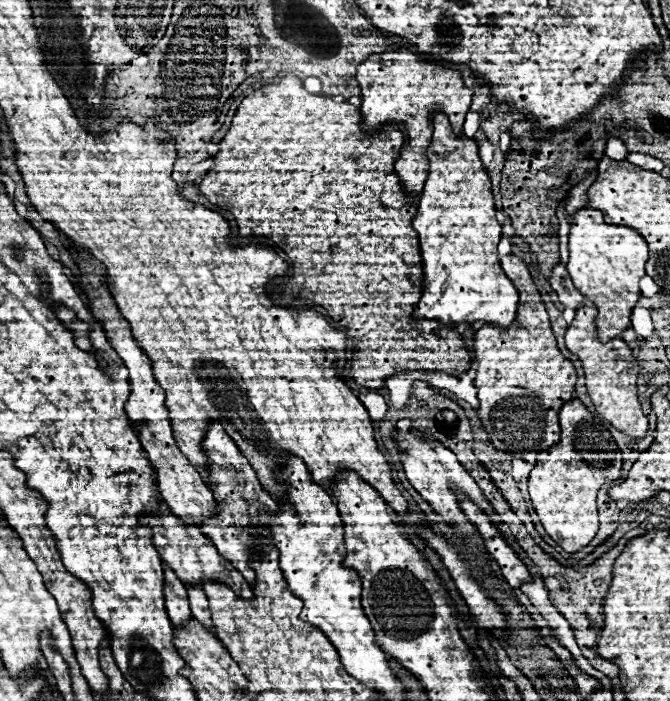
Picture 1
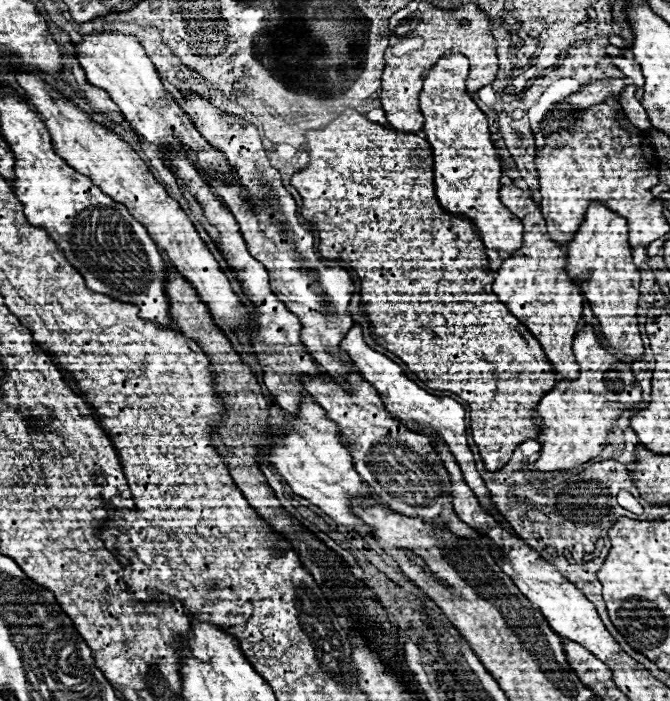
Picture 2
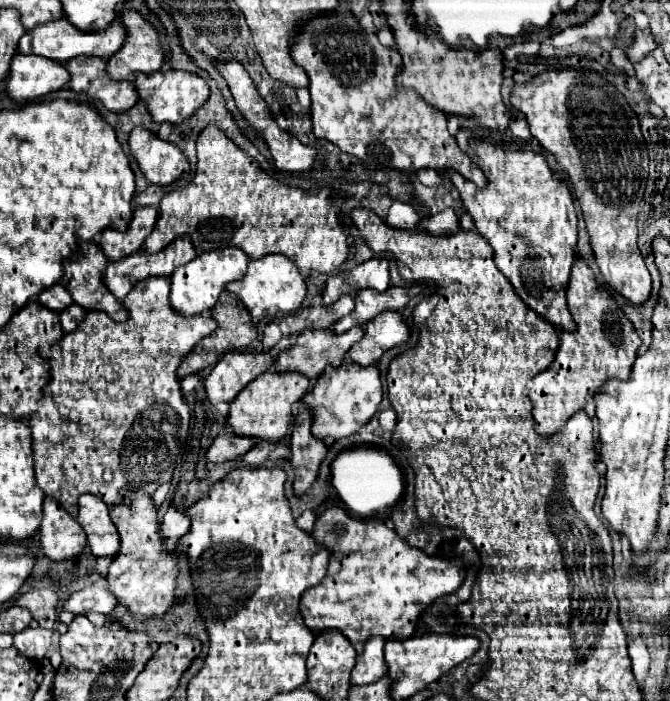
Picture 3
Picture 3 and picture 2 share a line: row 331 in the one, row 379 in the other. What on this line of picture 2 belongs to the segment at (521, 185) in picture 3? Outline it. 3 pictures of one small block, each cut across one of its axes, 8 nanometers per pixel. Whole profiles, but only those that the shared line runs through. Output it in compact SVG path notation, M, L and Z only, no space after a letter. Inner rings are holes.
M508 184L500 188L500 200L512 214L516 214L524 222L524 244L516 254L504 260L504 264L496 272L496 280L492 284L494 294L540 342L554 372L562 380L576 380L578 364L574 360L572 340L578 332L584 298L580 288L576 288L572 278L564 272L566 250L550 240L546 222L540 214L540 206L526 192L522 192L514 184Z

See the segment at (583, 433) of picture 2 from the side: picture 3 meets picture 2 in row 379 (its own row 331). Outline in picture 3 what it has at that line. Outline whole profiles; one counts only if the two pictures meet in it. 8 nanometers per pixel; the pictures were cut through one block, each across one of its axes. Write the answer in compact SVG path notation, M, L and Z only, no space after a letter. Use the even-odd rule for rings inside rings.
M578 260L572 268L572 278L568 284L568 306L570 314L578 326L576 334L562 334L556 360L550 368L536 374L530 382L530 400L534 430L540 436L552 436L558 432L568 418L586 406L588 396L600 392L608 380L628 380L632 364L638 356L642 340L638 338L632 322L616 306L614 298L604 290L592 276L592 270Z

